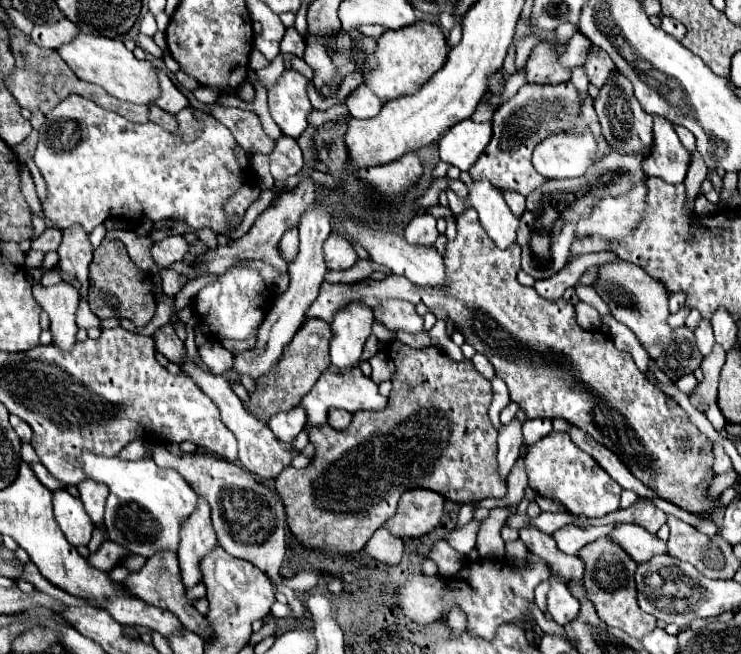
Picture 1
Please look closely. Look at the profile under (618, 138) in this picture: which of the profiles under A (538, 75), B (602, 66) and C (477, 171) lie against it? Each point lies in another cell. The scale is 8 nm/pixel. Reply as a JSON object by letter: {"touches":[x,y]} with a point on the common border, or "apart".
{"A":"apart","B":{"touches":[607,78]},"C":{"touches":[601,126]}}

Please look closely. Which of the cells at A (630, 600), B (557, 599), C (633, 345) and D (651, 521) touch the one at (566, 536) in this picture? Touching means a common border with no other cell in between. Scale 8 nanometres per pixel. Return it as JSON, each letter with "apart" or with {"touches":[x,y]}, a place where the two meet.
{"A":{"touches":[590,542]},"B":"apart","C":"apart","D":{"touches":[598,526]}}

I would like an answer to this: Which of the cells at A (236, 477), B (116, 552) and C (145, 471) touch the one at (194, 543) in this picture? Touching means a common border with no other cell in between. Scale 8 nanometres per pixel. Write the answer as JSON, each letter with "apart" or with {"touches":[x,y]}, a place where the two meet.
{"A":{"touches":[210,518]},"B":"apart","C":{"touches":[184,521]}}

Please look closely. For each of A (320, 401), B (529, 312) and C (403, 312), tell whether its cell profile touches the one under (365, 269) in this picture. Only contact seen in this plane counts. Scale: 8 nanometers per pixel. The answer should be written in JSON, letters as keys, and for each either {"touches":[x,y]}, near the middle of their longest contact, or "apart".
{"A":"apart","B":{"touches":[342,283]},"C":"apart"}

